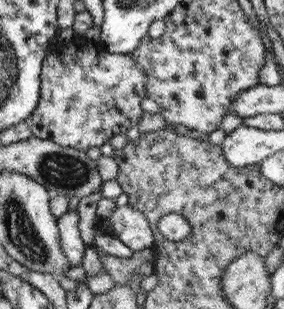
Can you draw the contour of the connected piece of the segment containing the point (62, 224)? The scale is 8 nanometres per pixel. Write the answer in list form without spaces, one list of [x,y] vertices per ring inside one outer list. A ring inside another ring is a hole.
[[[75,210],[67,211],[56,219],[59,252],[69,261],[71,268],[80,265],[85,249],[77,230],[77,221]]]

